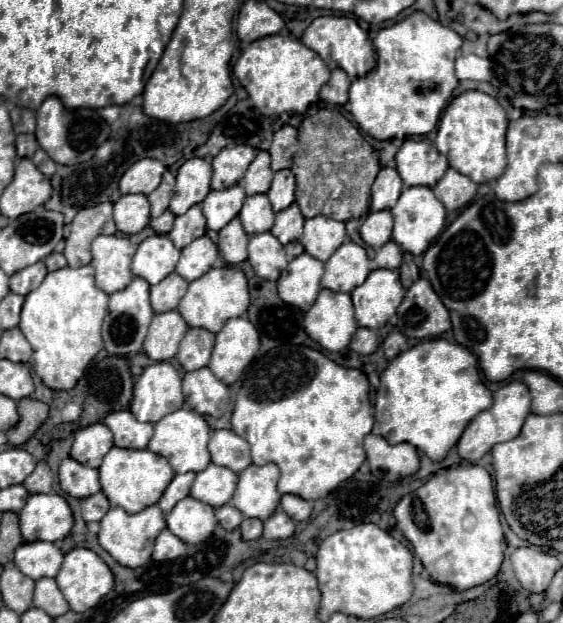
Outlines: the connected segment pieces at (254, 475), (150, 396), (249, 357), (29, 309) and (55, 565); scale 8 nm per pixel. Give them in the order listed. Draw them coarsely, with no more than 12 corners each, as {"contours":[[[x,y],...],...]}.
{"contours":[[[279,467],[239,473],[233,505],[265,521],[279,507]],[[153,363],[135,381],[131,413],[157,423],[183,407],[181,377]],[[235,317],[215,337],[209,369],[235,383],[259,351],[259,333]],[[91,265],[25,297],[19,329],[49,389],[103,349],[109,295]],[[33,541],[15,549],[15,565],[33,581],[55,577],[63,553]]]}

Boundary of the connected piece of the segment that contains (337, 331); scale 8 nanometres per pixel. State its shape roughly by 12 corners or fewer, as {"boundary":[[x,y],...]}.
{"boundary":[[323,289],[305,313],[327,351],[349,345],[357,323],[349,293]]}

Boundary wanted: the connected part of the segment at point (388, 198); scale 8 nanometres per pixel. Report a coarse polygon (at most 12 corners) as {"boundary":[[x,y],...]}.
{"boundary":[[393,167],[371,189],[371,211],[391,209],[403,191]]}

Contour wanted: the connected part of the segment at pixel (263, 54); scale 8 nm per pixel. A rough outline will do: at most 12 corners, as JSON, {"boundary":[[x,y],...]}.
{"boundary":[[293,35],[253,41],[233,65],[263,115],[305,113],[329,67]]}

